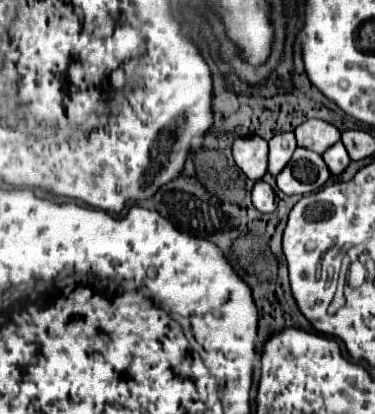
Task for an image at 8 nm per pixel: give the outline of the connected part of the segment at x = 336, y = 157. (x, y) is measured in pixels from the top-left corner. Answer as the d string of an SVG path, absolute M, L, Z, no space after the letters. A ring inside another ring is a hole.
M337 142L337 144L333 144L329 150L325 150L325 152L323 152L323 160L325 160L325 164L329 166L331 174L335 174L335 176L341 174L341 172L347 168L347 164L351 162L351 158L349 158L343 142Z

